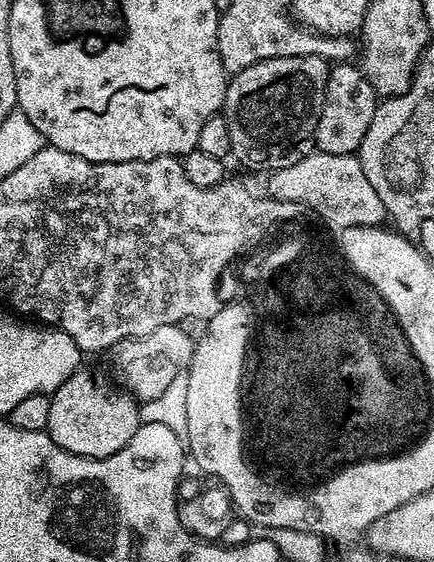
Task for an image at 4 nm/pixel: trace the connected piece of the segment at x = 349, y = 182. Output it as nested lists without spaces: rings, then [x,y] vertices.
[[[315,150],[292,166],[269,173],[265,180],[265,195],[273,200],[286,200],[295,206],[303,204],[335,230],[352,226],[376,228],[387,223],[384,202],[380,202],[376,189],[369,184],[357,155],[328,154]]]

